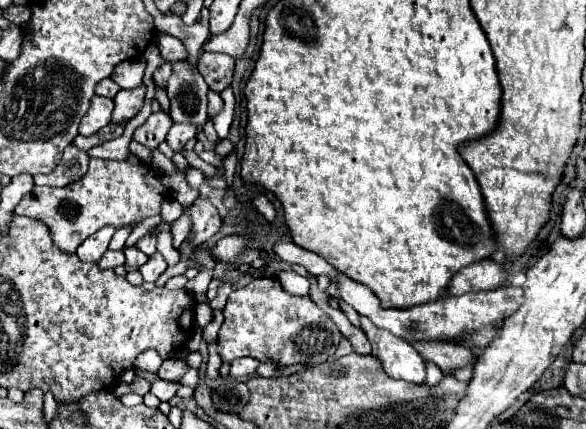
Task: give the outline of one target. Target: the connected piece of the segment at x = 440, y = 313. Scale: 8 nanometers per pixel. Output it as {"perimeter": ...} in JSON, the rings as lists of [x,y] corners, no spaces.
{"perimeter":[[[337,271],[337,277],[331,281],[337,283],[341,299],[347,305],[351,305],[359,315],[367,315],[379,329],[387,329],[409,343],[443,341],[443,343],[463,345],[467,349],[475,347],[479,351],[485,351],[491,345],[491,341],[501,331],[505,319],[511,317],[523,305],[523,299],[525,299],[521,287],[501,287],[493,291],[473,291],[459,297],[449,297],[449,299],[443,299],[443,303],[425,303],[423,307],[385,311],[377,295],[367,285],[353,281],[339,271]]]}

